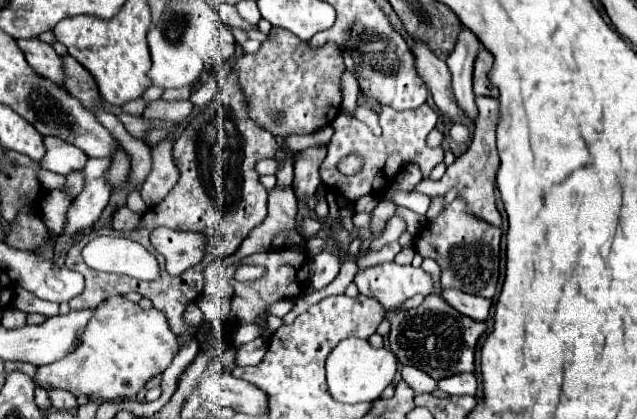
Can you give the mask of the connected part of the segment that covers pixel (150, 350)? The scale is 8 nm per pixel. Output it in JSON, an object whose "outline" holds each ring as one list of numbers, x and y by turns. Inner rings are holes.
{"outline":[[110,296,96,306,92,320,72,354,38,368,34,382,38,388,60,388,74,396,88,396,102,402,120,402,134,398,150,378,162,374,178,352,178,340,172,334,164,312,158,308,142,310,124,296]]}

